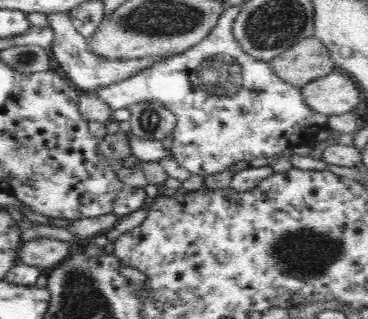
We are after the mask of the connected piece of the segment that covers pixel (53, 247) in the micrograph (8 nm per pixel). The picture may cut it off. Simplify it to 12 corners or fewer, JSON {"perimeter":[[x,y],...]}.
{"perimeter":[[49,237],[18,247],[21,261],[40,269],[69,257],[71,244]]}

